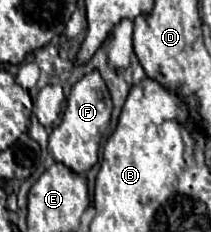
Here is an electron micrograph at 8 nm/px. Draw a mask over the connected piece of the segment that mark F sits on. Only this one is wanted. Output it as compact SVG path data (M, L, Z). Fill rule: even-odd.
M91 71L81 81L77 81L69 93L63 121L49 135L49 151L51 151L53 159L57 163L69 167L73 173L79 173L79 175L87 173L99 159L97 157L99 143L101 143L105 127L111 119L111 109L113 109L113 103L111 103L109 91L97 71Z

